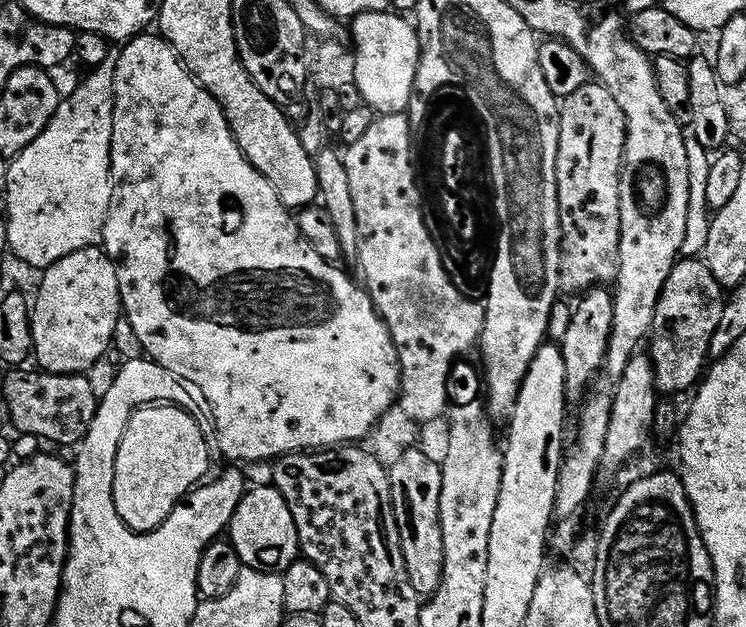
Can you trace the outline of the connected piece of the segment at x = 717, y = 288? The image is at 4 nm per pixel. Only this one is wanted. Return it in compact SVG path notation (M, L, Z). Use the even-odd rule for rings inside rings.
M684 258L674 266L670 278L666 278L651 331L657 340L651 341L650 359L656 371L656 386L661 393L684 392L699 385L710 360L711 339L718 330L725 301L725 289L721 288L718 278L714 278L703 259Z

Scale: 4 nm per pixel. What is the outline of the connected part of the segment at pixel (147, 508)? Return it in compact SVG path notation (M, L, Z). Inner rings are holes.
M154 404L133 413L114 466L114 506L131 532L143 534L162 526L180 501L208 476L210 440L200 428L201 421L175 404Z

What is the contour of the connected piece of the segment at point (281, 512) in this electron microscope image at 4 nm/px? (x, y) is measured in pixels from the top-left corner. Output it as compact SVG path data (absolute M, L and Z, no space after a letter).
M275 486L248 490L234 511L233 520L226 532L244 568L284 574L293 563L301 559L294 514L284 495Z

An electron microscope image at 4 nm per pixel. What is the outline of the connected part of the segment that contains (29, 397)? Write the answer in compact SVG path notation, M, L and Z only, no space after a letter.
M12 370L4 380L3 403L7 405L11 416L11 427L17 433L34 435L41 441L53 440L56 444L79 445L94 422L101 397L98 390L84 374L59 376L53 372L35 370Z

